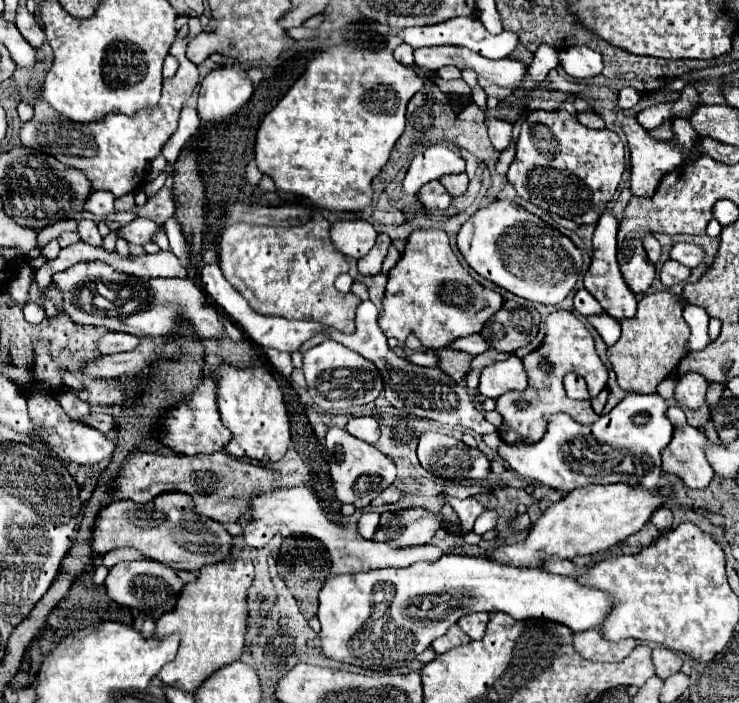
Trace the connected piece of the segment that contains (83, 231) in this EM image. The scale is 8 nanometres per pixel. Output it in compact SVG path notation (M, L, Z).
M80 220L80 230L78 230L82 242L90 246L102 246L102 236L98 234L98 228L92 220Z

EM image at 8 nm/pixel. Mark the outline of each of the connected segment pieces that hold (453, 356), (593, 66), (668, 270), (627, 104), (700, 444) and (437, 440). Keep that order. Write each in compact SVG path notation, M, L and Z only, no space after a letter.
M438 350L436 352L440 358L440 368L454 378L456 382L462 382L466 378L466 374L470 372L470 360L474 358L472 354L462 354L458 350Z
M572 46L562 50L558 64L568 76L576 80L592 78L602 72L602 56L588 46Z
M668 260L668 262L664 262L662 272L660 272L660 280L662 280L664 286L674 286L674 284L686 282L688 278L690 278L690 268L678 264L676 260Z
M622 88L616 98L616 106L620 110L630 110L638 102L638 98L640 98L640 92L636 88Z
M674 426L674 438L662 450L662 470L680 476L690 488L706 488L714 470L704 456L704 442L706 436L698 428Z
M442 432L420 436L418 460L422 468L444 480L486 478L490 474L490 460L478 448L470 448Z

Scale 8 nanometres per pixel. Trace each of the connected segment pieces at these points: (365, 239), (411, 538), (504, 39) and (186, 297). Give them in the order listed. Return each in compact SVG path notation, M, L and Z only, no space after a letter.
M340 220L330 228L330 238L344 256L362 258L376 242L376 230L368 220Z
M422 508L398 510L398 512L382 512L378 530L372 540L386 542L394 548L406 546L422 546L428 544L438 528L442 528L444 518L438 514L430 514Z
M454 16L448 18L446 22L440 24L432 24L432 26L422 26L422 28L406 28L406 30L390 30L384 38L388 36L400 36L406 44L410 44L412 48L422 48L422 46L442 46L442 44L454 44L454 46L464 46L470 48L486 58L498 60L498 58L506 58L510 52L514 52L514 48L518 46L518 36L510 34L510 32L502 32L498 36L490 34L484 24L480 22L478 16Z
M96 260L80 262L54 274L52 284L64 294L62 310L80 326L104 326L110 332L126 332L144 338L172 336L180 326L178 320L184 320L194 328L200 340L216 340L224 332L216 306L208 300L202 286L190 278L134 278Z

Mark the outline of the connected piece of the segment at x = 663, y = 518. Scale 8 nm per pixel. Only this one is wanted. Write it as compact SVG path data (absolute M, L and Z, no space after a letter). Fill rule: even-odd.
M658 508L656 510L656 514L652 516L652 520L650 520L658 530L668 530L670 526L672 526L672 512L668 510L668 508Z

